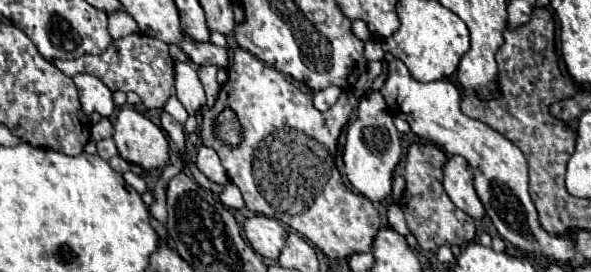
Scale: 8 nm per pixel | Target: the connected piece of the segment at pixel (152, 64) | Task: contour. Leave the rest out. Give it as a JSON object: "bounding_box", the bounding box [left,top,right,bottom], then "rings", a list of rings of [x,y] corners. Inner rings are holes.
{"bounding_box":[52,34,176,108],"rings":[[[130,34],[124,38],[114,40],[102,56],[80,56],[74,60],[60,60],[54,58],[52,64],[60,68],[66,76],[74,76],[78,72],[88,72],[100,78],[110,90],[122,92],[136,92],[146,108],[164,108],[166,100],[176,94],[174,90],[174,60],[168,54],[168,44],[162,40],[144,36],[144,34]]]}

